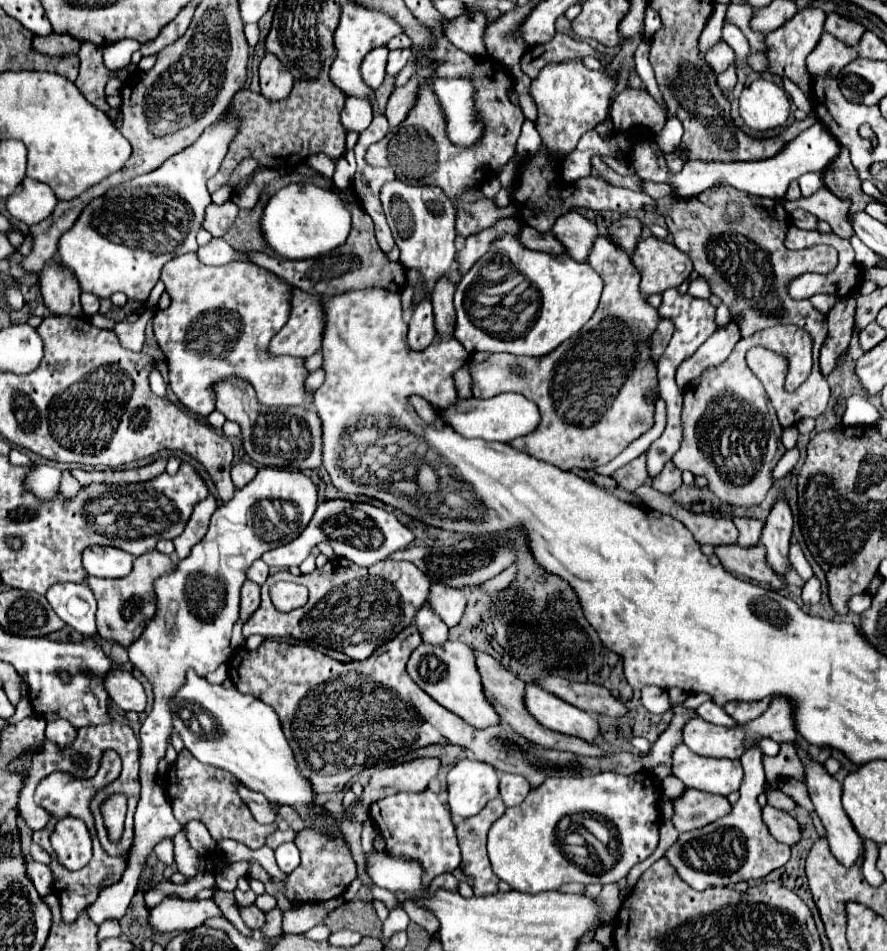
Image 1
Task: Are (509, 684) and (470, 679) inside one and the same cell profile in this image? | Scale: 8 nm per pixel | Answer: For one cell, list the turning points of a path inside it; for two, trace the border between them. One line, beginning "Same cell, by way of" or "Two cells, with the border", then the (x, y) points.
Two cells, with the border (473, 649), (473, 659), (480, 673), (484, 696), (498, 713), (501, 723)

